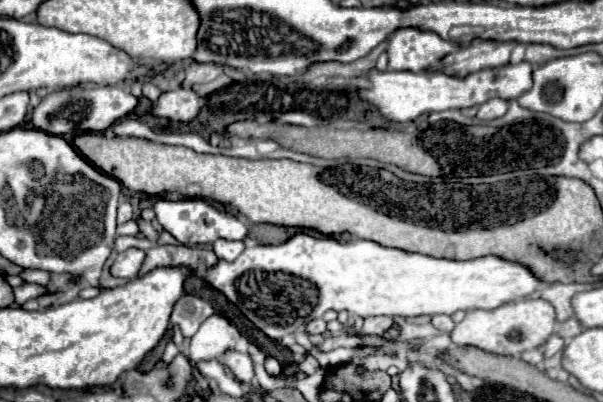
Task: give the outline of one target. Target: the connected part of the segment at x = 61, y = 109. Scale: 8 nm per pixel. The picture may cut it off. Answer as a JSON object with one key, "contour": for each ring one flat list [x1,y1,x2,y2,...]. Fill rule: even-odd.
{"contour":[[94,86,94,88,66,88,46,94,32,110,32,126,46,134,64,136,76,132,104,132,116,120,128,116,138,104,138,98,122,86]]}

